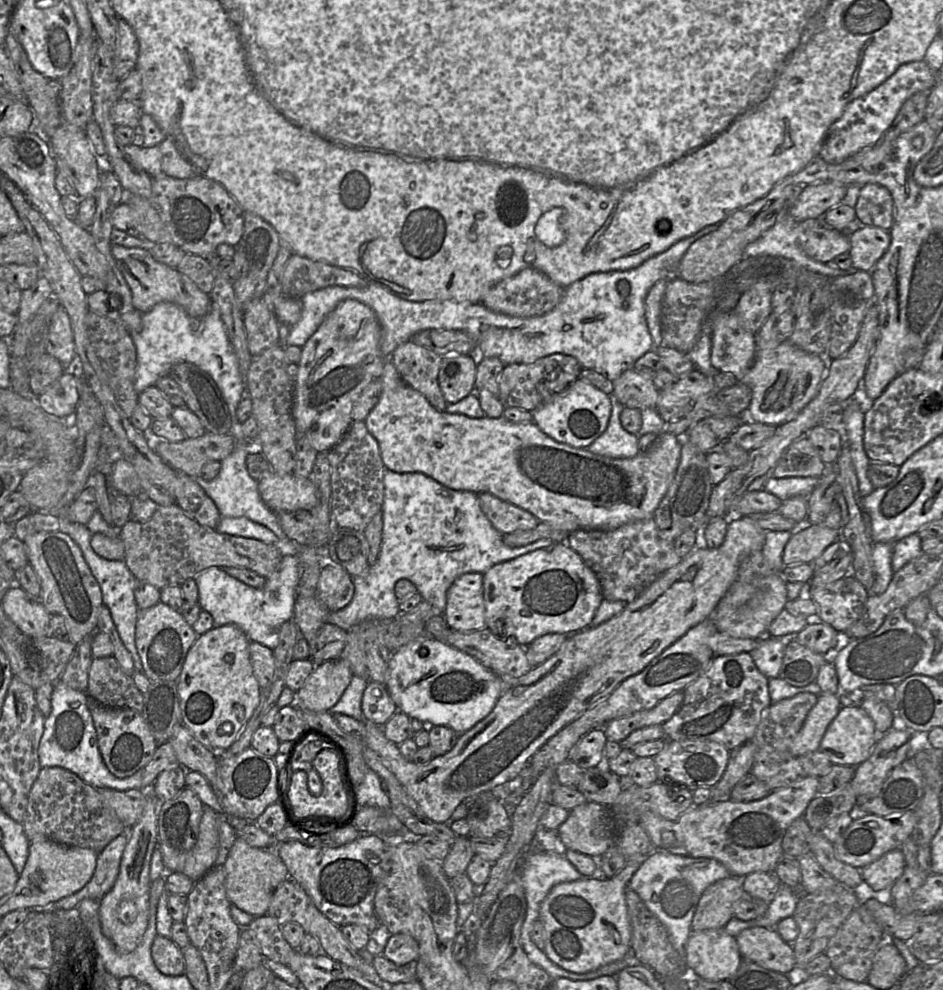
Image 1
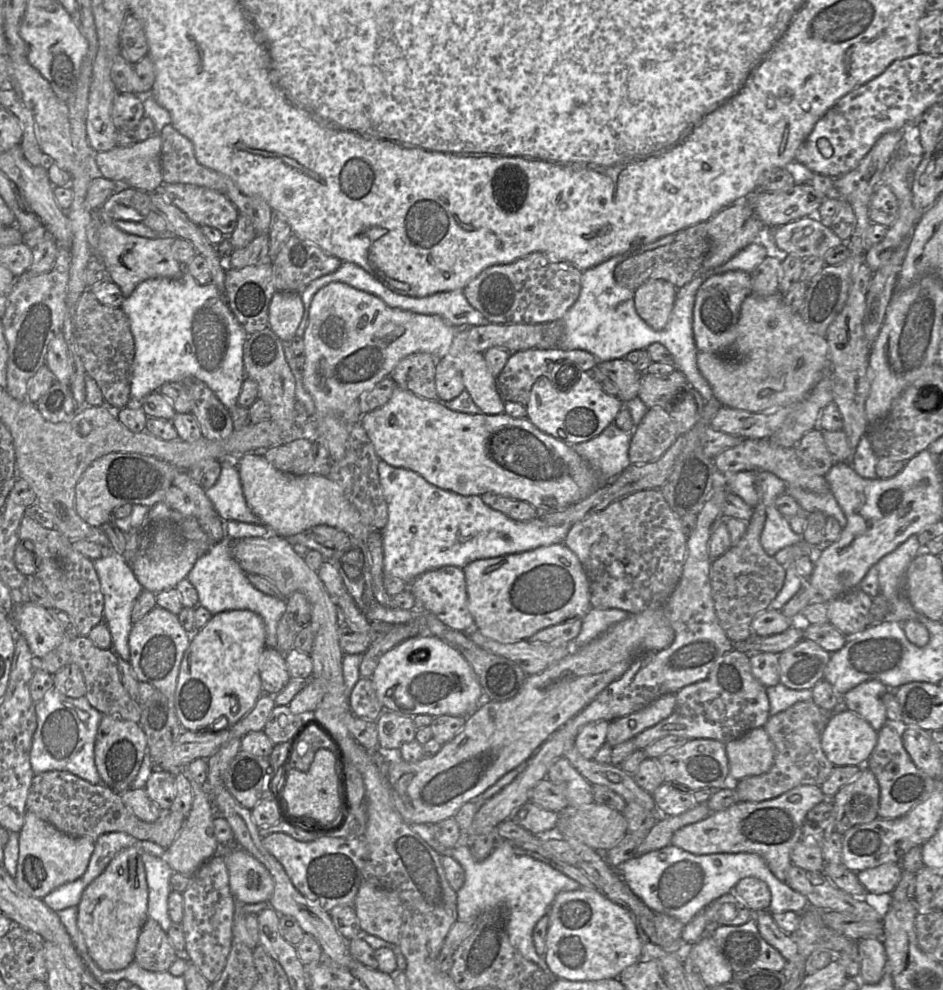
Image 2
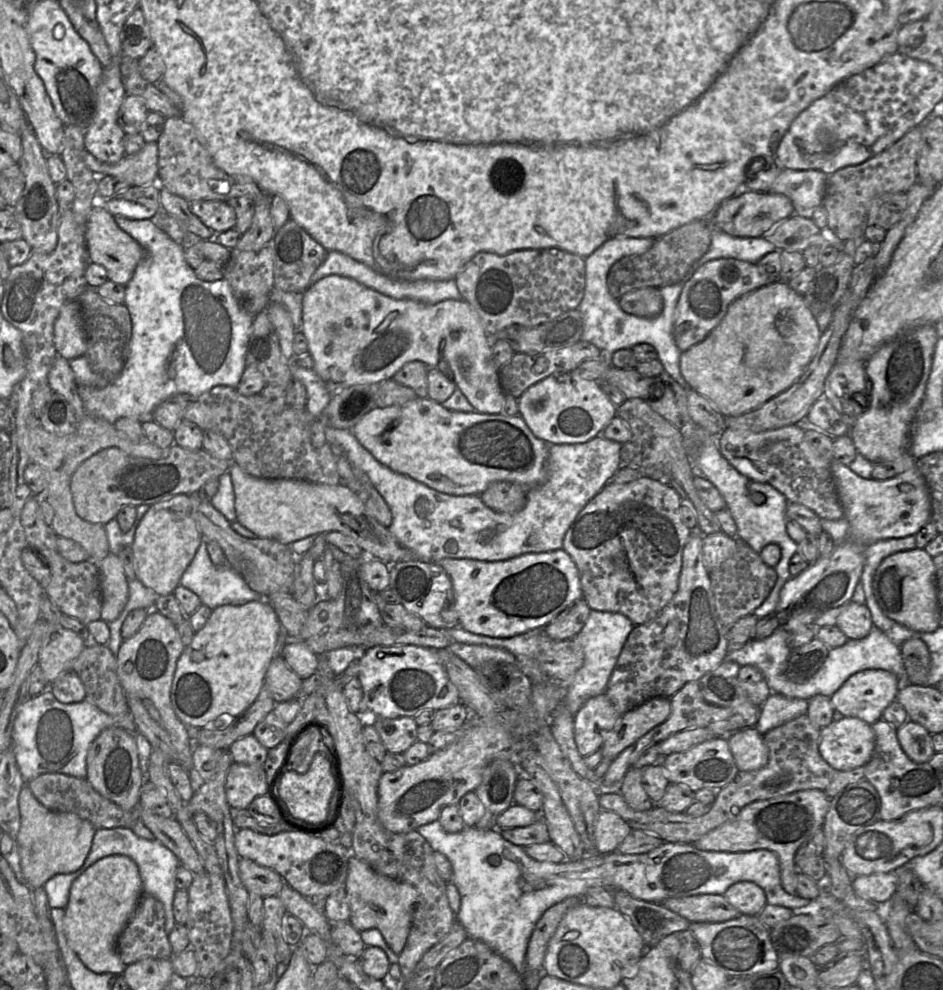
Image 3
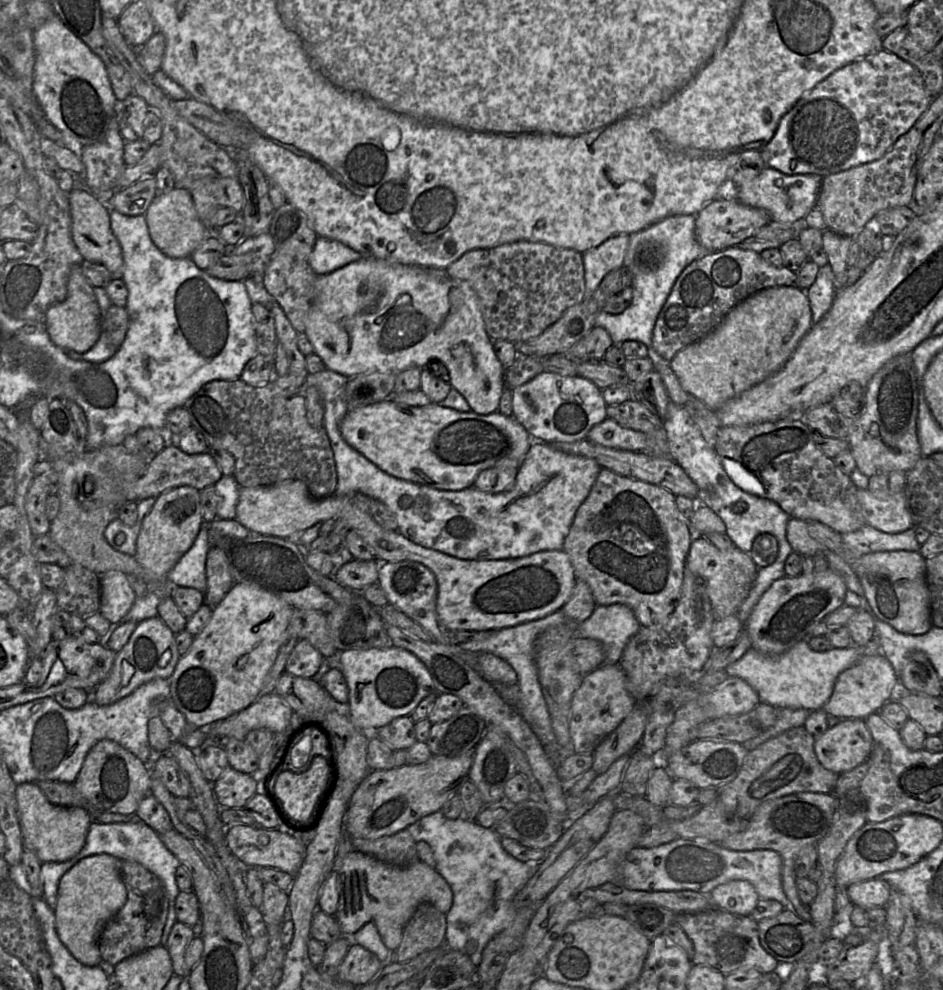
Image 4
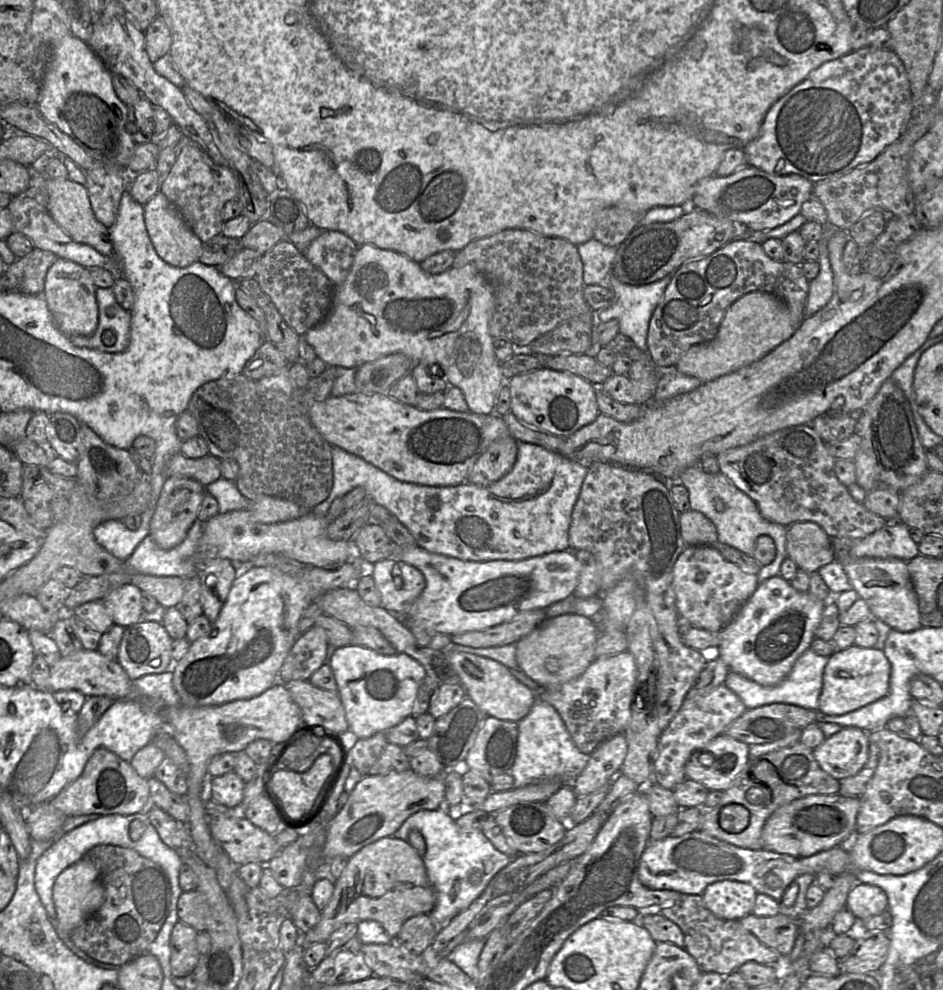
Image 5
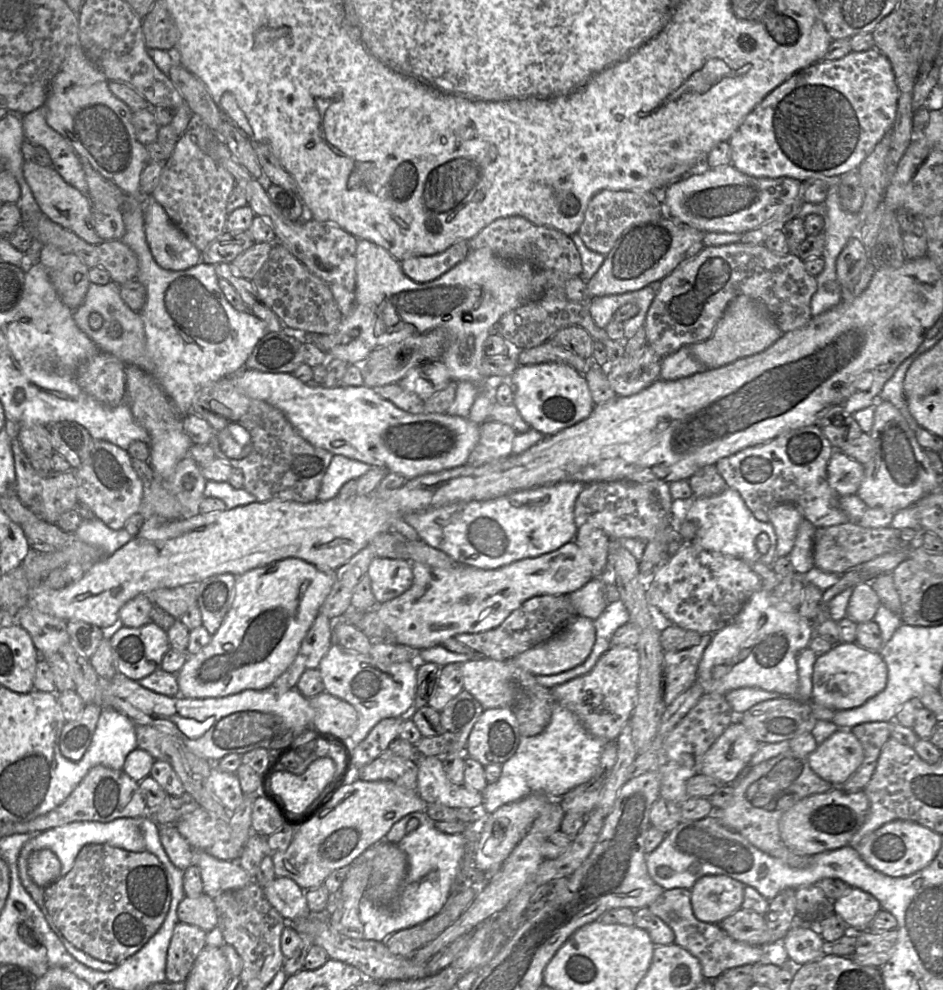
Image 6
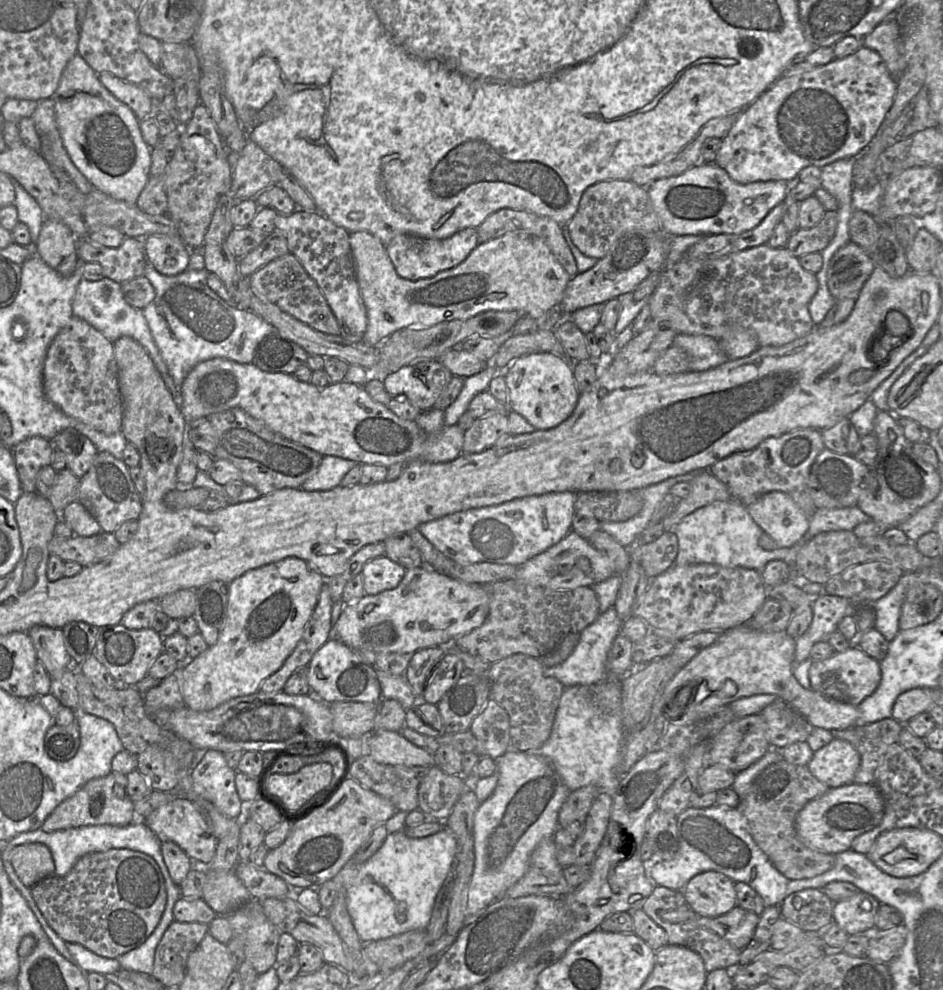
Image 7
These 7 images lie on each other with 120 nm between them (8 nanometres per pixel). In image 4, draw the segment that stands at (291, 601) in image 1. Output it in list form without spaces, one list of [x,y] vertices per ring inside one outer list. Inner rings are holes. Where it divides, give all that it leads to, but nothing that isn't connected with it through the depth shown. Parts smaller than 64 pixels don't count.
[[[203,523],[192,547],[166,576],[171,587],[189,587],[205,593],[207,589],[206,560],[209,549],[208,525]]]

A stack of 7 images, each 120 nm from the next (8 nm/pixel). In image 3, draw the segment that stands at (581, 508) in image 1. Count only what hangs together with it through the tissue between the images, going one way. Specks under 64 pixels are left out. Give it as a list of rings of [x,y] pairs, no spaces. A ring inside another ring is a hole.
[[[416,398],[402,405],[392,405],[385,408],[375,408],[367,413],[353,428],[352,433],[358,442],[369,451],[374,458],[390,468],[392,471],[408,476],[420,483],[425,484],[438,492],[455,495],[481,495],[492,483],[498,481],[507,481],[521,485],[525,490],[535,488],[542,484],[546,478],[546,466],[548,459],[549,445],[538,439],[529,429],[525,421],[520,415],[507,416],[500,414],[484,414],[477,411],[460,412],[452,411],[444,408],[440,403],[437,403],[429,398]]]

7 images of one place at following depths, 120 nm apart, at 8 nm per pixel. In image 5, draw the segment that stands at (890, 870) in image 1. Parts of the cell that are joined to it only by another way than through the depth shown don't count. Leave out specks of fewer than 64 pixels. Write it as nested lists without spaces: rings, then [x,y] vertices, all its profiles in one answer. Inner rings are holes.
[[[856,883],[848,893],[845,908],[858,920],[863,920],[886,911],[887,906],[888,898],[883,889],[866,883]]]

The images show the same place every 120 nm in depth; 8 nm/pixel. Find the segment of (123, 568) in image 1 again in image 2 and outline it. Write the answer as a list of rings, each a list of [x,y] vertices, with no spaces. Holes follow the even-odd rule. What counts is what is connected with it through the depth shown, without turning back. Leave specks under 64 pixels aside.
[[[106,550],[106,553],[101,558],[92,561],[104,595],[103,621],[111,633],[112,648],[119,657],[129,661],[129,635],[133,627],[131,614],[134,603],[142,592],[143,587],[135,577],[130,564],[125,560],[124,556],[114,550]]]

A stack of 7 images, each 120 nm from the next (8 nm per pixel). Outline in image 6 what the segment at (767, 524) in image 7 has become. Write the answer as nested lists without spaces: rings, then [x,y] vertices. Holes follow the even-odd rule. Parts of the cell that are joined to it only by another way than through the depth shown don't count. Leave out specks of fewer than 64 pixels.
[[[782,503],[768,513],[769,521],[777,535],[776,558],[789,556],[796,539],[799,524],[804,519],[799,509],[791,503]]]

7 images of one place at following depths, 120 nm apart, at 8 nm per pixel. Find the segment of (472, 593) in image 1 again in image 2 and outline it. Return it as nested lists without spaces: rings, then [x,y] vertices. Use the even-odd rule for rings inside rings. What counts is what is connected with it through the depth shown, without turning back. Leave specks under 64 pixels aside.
[[[445,566],[427,571],[415,578],[407,589],[415,598],[415,606],[422,606],[448,628],[463,633],[469,633],[474,629],[474,619],[468,609],[466,581],[462,568]]]

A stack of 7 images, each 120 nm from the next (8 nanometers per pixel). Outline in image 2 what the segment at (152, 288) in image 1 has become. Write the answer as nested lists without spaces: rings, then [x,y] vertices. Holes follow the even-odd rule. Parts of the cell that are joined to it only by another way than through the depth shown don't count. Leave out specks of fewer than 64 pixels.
[[[102,220],[97,229],[98,256],[106,271],[107,279],[119,286],[125,298],[130,296],[143,281],[154,278],[179,278],[184,267],[174,258],[174,238],[147,239],[124,233],[113,221]]]

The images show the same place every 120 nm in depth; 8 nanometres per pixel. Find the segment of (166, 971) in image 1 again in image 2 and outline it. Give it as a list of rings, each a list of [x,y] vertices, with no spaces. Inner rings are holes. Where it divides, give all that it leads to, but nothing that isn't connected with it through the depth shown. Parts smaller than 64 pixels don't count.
[[[147,918],[138,936],[134,962],[148,971],[165,972],[178,956],[167,933],[155,920]]]

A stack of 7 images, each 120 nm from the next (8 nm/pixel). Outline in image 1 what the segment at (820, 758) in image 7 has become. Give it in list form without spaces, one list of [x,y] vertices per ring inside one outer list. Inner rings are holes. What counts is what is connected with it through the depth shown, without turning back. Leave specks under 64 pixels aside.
[[[855,703],[849,707],[841,707],[825,731],[818,750],[823,752],[833,765],[856,768],[870,757],[878,738],[874,721],[858,703]]]

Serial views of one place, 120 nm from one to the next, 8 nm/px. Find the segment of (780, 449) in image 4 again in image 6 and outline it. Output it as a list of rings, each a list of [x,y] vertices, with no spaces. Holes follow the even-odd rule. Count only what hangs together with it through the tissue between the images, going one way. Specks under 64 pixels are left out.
[[[809,425],[724,457],[715,465],[727,486],[740,493],[759,521],[768,522],[768,513],[776,505],[791,503],[816,528],[825,528],[850,521],[839,505],[839,496],[828,482],[827,466],[834,450],[821,427]]]

